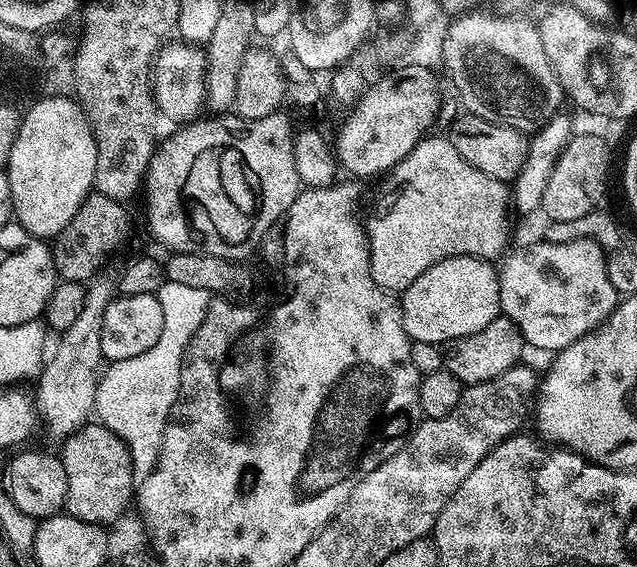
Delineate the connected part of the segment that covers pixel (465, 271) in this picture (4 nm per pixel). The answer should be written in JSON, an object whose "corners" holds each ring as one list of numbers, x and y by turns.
{"corners":[[455,256,439,260,419,280,400,291,399,301,403,328,413,342,448,344,455,338,487,328,501,314,499,270,492,261,471,256]]}

